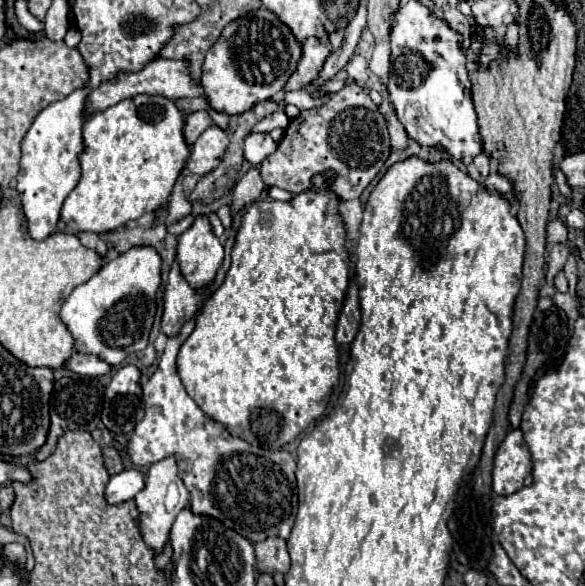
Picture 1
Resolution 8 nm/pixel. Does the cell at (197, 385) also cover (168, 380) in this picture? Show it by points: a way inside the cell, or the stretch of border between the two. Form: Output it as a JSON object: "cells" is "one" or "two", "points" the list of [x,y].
{"cells":"two","points":[[194,330],[185,343],[181,345],[176,360],[177,373],[189,397],[197,403],[201,411],[209,419],[223,424],[228,431]]}

